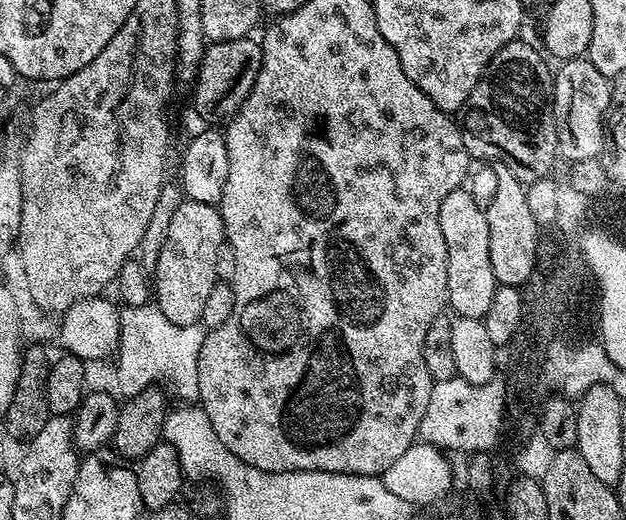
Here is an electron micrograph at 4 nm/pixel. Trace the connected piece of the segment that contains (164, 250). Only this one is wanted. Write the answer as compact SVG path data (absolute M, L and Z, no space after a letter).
M182 200L182 203L170 214L166 222L166 235L162 238L162 247L158 250L158 259L152 262L152 298L160 312L174 324L190 325L202 321L204 304L212 293L214 283L219 281L216 272L216 260L223 253L226 242L226 229L222 223L222 211L217 205L209 206L203 202Z

